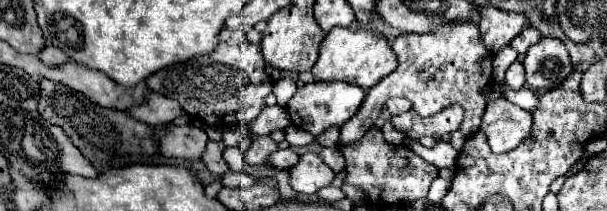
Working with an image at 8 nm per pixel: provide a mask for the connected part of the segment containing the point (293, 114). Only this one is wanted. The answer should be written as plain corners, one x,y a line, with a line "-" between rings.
314,81
314,83
300,87
294,93
294,97
288,101
288,111
290,111
290,119
296,127
318,137
326,129
342,127
348,119
352,119
358,113
364,99
366,99
366,91
362,91
360,87
350,87
350,83
318,83
318,81

